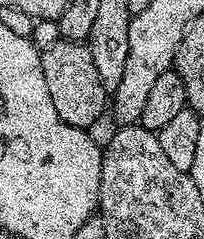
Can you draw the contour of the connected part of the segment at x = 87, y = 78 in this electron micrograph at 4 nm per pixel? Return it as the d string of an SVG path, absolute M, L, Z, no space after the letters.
M59 39L55 45L41 50L42 66L44 67L44 83L48 83L48 95L52 95L52 107L56 107L56 115L77 129L89 130L108 109L108 91L104 83L100 83L100 74L96 72L96 63L92 59L89 44L80 41L64 41Z

